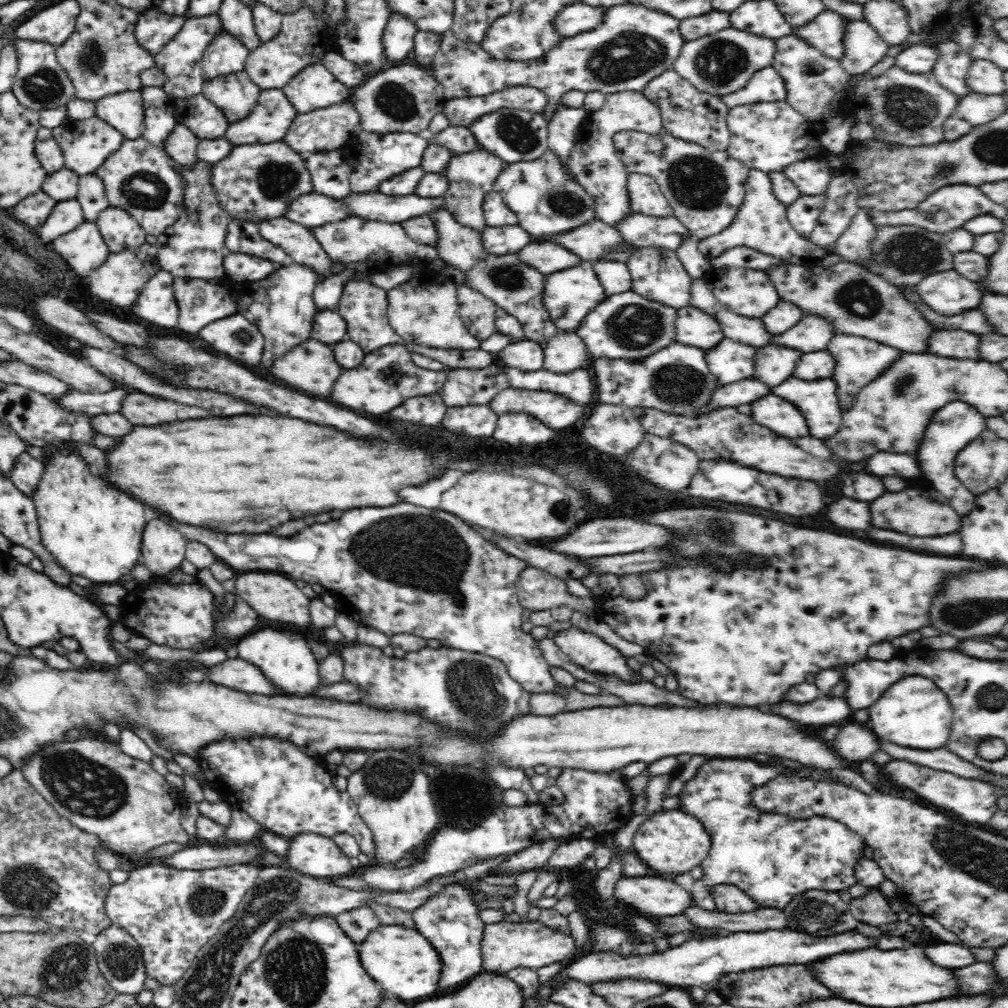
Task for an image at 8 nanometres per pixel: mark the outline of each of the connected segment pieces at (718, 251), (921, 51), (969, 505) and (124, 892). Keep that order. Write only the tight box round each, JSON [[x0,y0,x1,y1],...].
[[699,170,841,270],[895,44,938,74],[918,400,987,516],[106,863,260,986]]

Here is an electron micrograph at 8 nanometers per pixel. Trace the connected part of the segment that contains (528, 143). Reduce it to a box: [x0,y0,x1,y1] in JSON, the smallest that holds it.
[468,108,548,163]

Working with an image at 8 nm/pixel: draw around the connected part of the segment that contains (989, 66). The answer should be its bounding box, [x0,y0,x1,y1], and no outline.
[966,59,1005,95]

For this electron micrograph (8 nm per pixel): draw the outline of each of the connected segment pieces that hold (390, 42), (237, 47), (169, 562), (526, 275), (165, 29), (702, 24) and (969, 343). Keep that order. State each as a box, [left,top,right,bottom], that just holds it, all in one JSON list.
[[382,13,418,64],[201,32,250,81],[140,519,186,575],[430,209,559,344],[134,8,185,55],[679,9,730,41],[930,330,980,360]]

